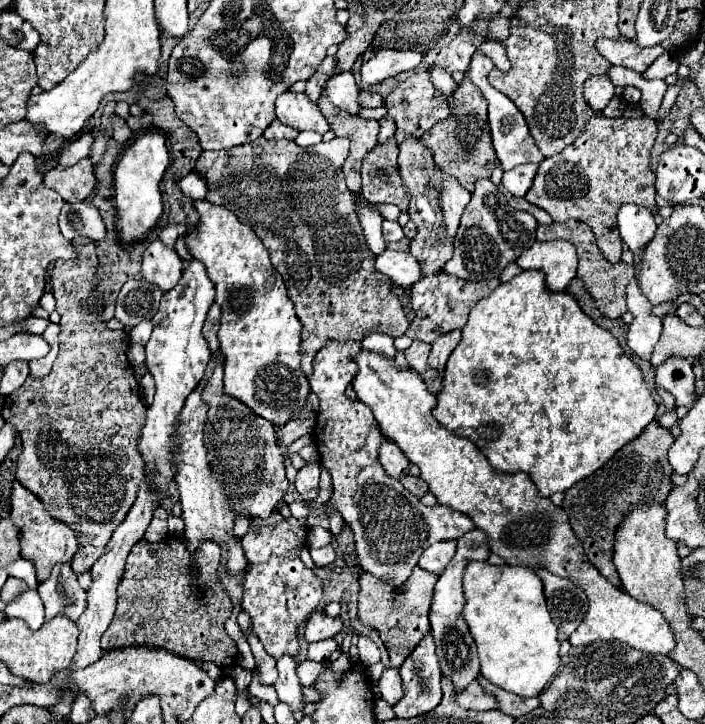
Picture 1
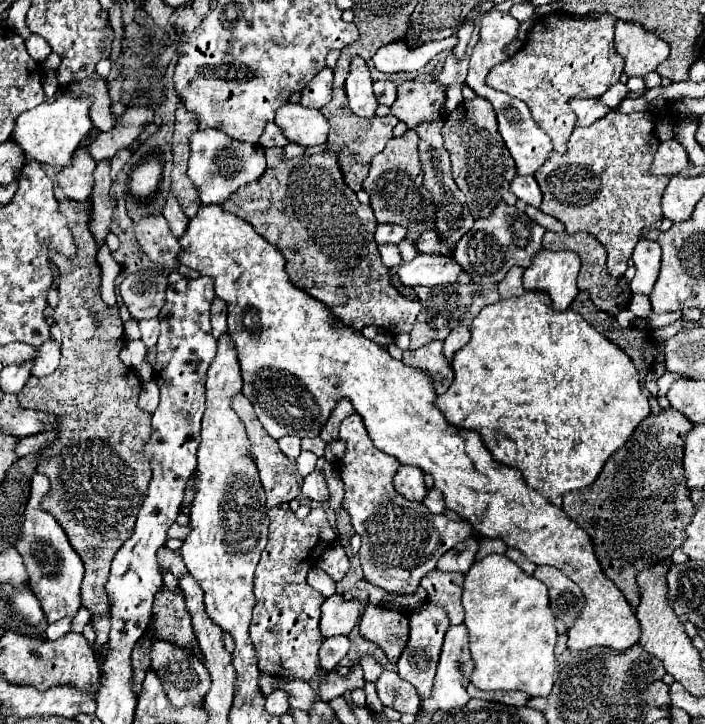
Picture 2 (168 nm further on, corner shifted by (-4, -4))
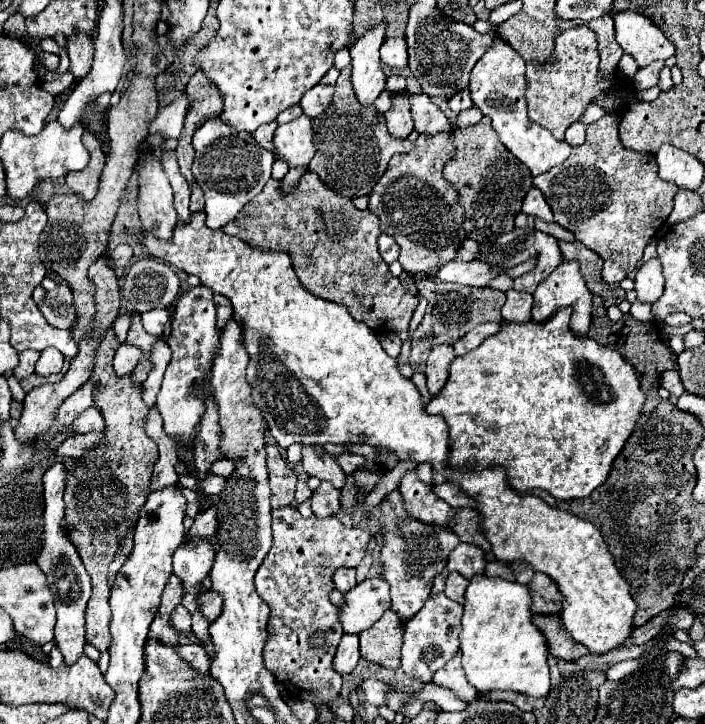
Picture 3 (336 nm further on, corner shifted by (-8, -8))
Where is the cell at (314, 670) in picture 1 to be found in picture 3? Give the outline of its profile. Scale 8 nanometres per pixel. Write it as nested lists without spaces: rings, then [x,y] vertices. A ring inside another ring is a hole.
[[[373,678],[365,680],[361,688],[363,688],[367,700],[369,700],[371,704],[375,704],[375,706],[385,706],[385,704],[387,704],[387,692],[393,690],[391,684],[385,684],[385,682],[373,680]]]

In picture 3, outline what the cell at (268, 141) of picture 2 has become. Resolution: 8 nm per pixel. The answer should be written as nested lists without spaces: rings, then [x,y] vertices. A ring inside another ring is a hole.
[[[269,122],[267,126],[261,126],[259,130],[253,132],[253,138],[267,150],[273,150],[273,132],[277,128],[277,122]]]

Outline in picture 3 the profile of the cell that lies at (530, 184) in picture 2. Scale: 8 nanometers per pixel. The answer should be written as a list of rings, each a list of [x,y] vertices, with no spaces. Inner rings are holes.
[[[531,188],[529,194],[525,196],[525,200],[523,200],[523,212],[527,216],[535,216],[535,218],[541,218],[545,222],[553,222],[553,212],[547,206],[541,190],[537,190],[537,188]]]

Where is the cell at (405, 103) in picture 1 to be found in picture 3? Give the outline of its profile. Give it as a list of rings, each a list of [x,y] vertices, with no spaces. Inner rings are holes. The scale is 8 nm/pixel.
[[[395,94],[391,108],[385,112],[387,130],[393,138],[407,138],[413,132],[413,118],[409,112],[409,98],[405,94]]]

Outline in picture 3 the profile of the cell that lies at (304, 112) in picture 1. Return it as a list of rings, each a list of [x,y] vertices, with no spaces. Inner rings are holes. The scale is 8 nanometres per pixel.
[[[299,116],[293,122],[279,124],[273,136],[275,160],[285,160],[289,168],[307,166],[315,154],[311,118]]]

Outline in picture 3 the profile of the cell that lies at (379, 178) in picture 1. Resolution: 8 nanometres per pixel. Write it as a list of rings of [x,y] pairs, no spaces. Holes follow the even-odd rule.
[[[451,130],[435,136],[419,134],[415,150],[393,156],[389,170],[369,194],[369,212],[381,220],[381,232],[393,236],[401,246],[399,262],[411,274],[423,272],[431,278],[437,276],[437,268],[455,260],[457,248],[467,238],[463,230],[465,212],[459,206],[457,188],[443,178],[443,168],[455,152],[451,134]]]

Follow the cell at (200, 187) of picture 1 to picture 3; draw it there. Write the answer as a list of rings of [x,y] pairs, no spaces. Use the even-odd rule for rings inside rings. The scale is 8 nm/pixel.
[[[209,118],[193,136],[193,176],[205,196],[209,228],[223,228],[237,218],[241,208],[257,196],[271,178],[273,152],[261,148],[249,132],[233,132],[221,118]]]

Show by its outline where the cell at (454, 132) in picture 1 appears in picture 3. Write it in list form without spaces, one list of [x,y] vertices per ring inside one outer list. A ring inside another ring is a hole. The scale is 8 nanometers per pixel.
[[[483,118],[479,124],[455,130],[453,142],[457,146],[455,158],[445,166],[443,178],[449,180],[451,184],[455,184],[459,190],[459,200],[461,200],[461,206],[465,208],[463,228],[465,228],[467,236],[477,242],[487,242],[505,232],[511,232],[515,228],[515,218],[521,212],[521,202],[523,202],[525,194],[533,188],[533,176],[531,176],[529,168],[525,168],[525,164],[521,164],[511,152],[505,152],[505,146],[495,136],[495,130],[493,130],[489,118]]]

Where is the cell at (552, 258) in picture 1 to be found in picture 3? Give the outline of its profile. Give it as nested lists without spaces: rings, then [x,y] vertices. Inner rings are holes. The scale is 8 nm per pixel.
[[[565,260],[565,262],[561,262],[561,264],[549,274],[547,280],[543,280],[543,282],[537,286],[537,290],[535,290],[535,294],[533,294],[533,300],[535,300],[535,304],[533,304],[533,322],[543,324],[543,322],[547,322],[557,310],[561,310],[561,308],[565,308],[565,306],[571,306],[573,312],[571,312],[571,322],[569,322],[569,326],[571,326],[571,330],[573,330],[575,336],[585,338],[585,336],[589,334],[589,328],[591,328],[591,298],[593,298],[593,294],[589,292],[589,288],[587,288],[585,282],[583,282],[583,276],[581,276],[581,272],[579,272],[579,264]]]

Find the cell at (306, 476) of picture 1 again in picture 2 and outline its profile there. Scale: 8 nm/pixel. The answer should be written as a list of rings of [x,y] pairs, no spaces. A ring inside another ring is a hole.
[[[313,472],[313,474],[305,476],[303,478],[303,484],[301,484],[301,492],[311,502],[327,502],[329,490],[327,490],[325,476],[321,472]]]

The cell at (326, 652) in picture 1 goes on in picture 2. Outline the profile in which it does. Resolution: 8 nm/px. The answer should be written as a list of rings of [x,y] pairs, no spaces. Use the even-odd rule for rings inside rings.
[[[347,636],[327,638],[327,640],[321,644],[321,650],[319,650],[321,668],[323,668],[323,670],[333,670],[333,668],[345,658],[347,650],[349,650],[349,638],[347,638]]]

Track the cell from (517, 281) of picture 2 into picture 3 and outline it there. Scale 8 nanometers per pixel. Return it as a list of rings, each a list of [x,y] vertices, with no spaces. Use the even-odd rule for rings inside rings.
[[[509,290],[507,304],[503,306],[503,318],[507,322],[529,322],[531,320],[531,306],[533,306],[531,294]]]

